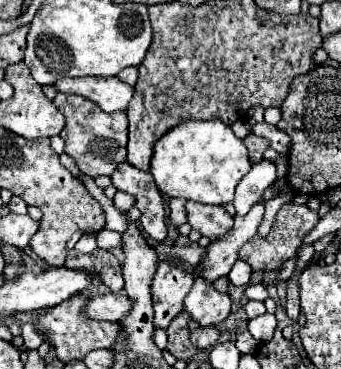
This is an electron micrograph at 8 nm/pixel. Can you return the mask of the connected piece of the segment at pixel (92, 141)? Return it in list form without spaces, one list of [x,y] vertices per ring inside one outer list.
[[[58,93],[54,97],[54,105],[66,115],[66,127],[62,129],[62,139],[66,141],[64,151],[74,157],[78,169],[88,175],[112,175],[116,165],[126,161],[126,143],[128,143],[128,119],[124,111],[104,113],[98,105],[82,95]]]

